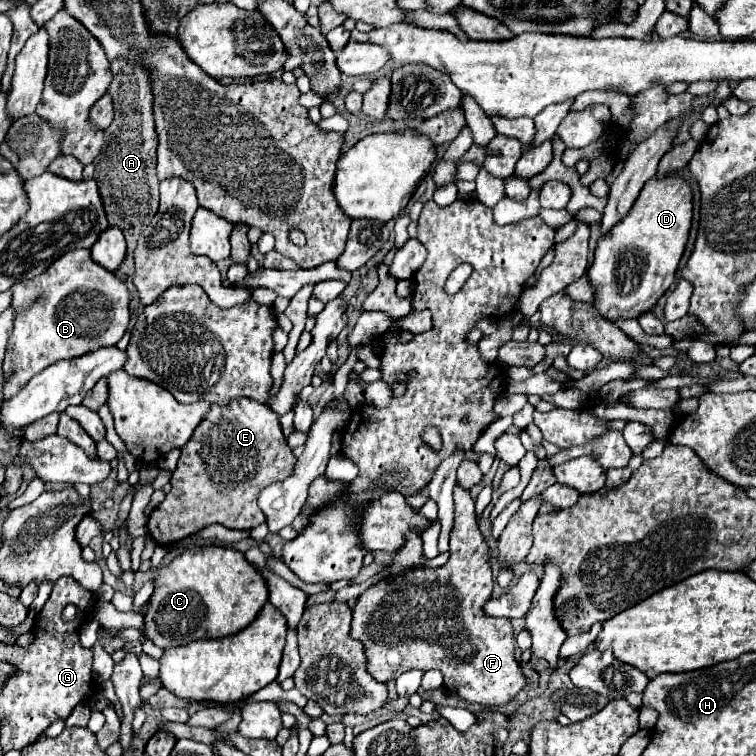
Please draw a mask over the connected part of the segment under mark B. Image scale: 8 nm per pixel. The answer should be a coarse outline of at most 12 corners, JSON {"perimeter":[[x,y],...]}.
{"perimeter":[[75,248],[21,300],[4,400],[59,360],[115,346],[129,290]]}

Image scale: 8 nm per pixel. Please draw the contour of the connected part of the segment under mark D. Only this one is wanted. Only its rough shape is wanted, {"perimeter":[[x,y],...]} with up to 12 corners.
{"perimeter":[[679,176],[645,182],[589,278],[615,322],[675,280],[693,216]]}

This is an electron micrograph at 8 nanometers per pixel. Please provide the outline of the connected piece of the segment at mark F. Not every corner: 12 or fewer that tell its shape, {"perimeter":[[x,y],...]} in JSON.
{"perimeter":[[455,486],[449,562],[353,608],[377,682],[437,668],[483,708],[525,686],[491,554]]}

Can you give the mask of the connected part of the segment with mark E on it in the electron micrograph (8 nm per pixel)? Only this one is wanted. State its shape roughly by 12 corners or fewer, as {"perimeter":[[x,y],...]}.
{"perimeter":[[213,404],[151,512],[175,544],[265,522],[295,462],[279,416]]}

